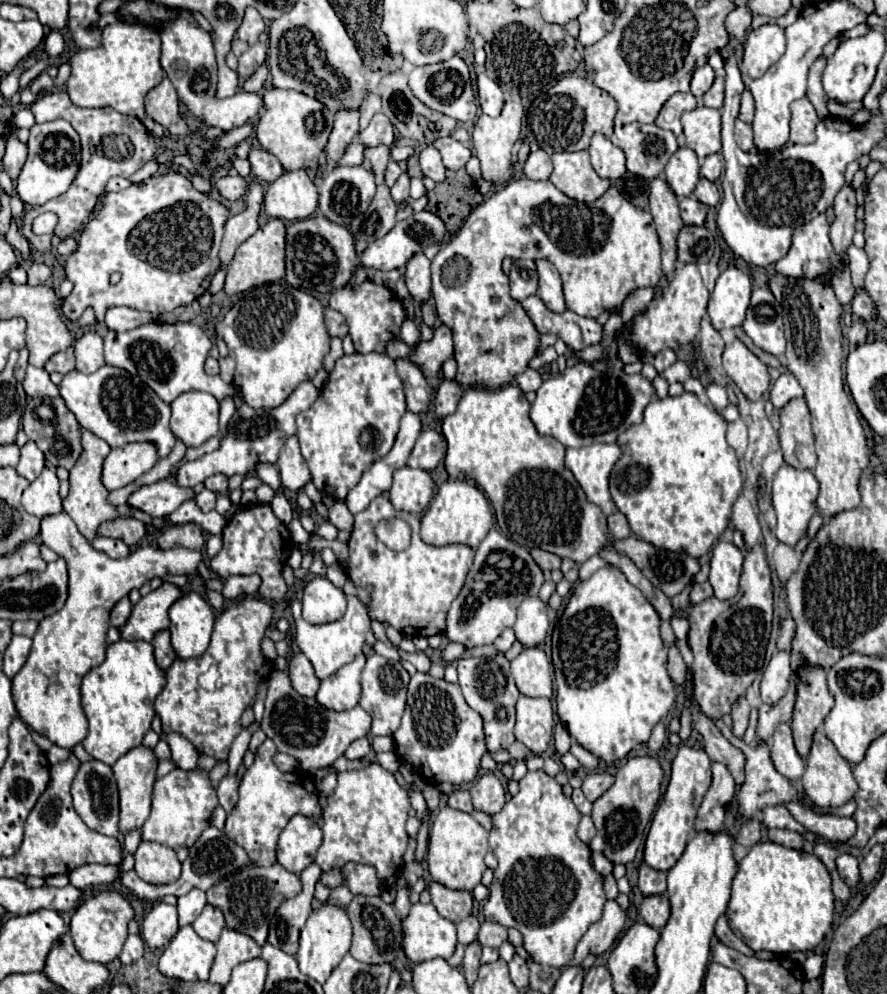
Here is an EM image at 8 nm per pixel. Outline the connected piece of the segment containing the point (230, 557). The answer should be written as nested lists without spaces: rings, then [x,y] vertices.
[[[252,504],[240,508],[232,520],[226,522],[222,532],[222,550],[212,558],[212,572],[216,576],[232,576],[232,574],[260,574],[262,586],[260,596],[266,600],[282,600],[284,598],[284,578],[282,566],[290,554],[290,536],[284,524],[274,516],[268,504]]]

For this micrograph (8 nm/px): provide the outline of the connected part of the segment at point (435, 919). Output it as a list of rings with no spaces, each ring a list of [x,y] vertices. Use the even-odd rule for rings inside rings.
[[[414,904],[410,908],[408,918],[402,922],[406,930],[404,938],[404,952],[412,962],[424,962],[430,958],[444,958],[448,960],[456,950],[456,924],[448,918],[442,918],[432,904]]]

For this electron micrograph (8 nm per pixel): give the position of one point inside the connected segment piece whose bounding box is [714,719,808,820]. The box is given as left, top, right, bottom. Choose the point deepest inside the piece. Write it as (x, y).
(763, 786)

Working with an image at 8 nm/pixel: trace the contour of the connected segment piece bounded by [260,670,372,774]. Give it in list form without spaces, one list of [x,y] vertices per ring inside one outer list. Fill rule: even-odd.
[[[274,670],[268,680],[268,696],[264,704],[266,704],[266,710],[264,710],[260,728],[268,738],[274,740],[280,752],[294,756],[300,762],[300,768],[308,774],[314,774],[318,768],[332,766],[336,758],[340,758],[354,740],[370,732],[370,724],[372,724],[370,714],[362,706],[336,712],[336,710],[324,708],[314,698],[300,696],[292,688],[288,674],[280,670]]]

